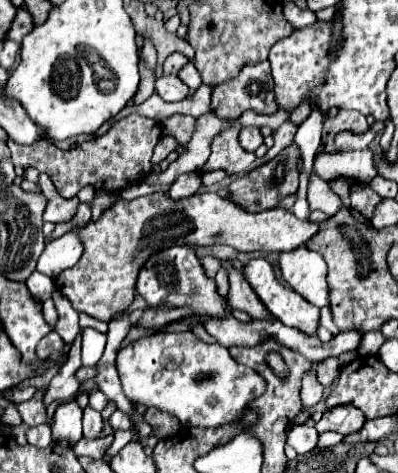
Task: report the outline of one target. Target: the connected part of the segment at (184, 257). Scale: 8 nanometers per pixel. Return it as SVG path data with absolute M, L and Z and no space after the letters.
M175 245L151 255L139 271L137 291L149 307L193 307L197 315L225 315L227 305L217 295L215 281L209 279L189 245Z

